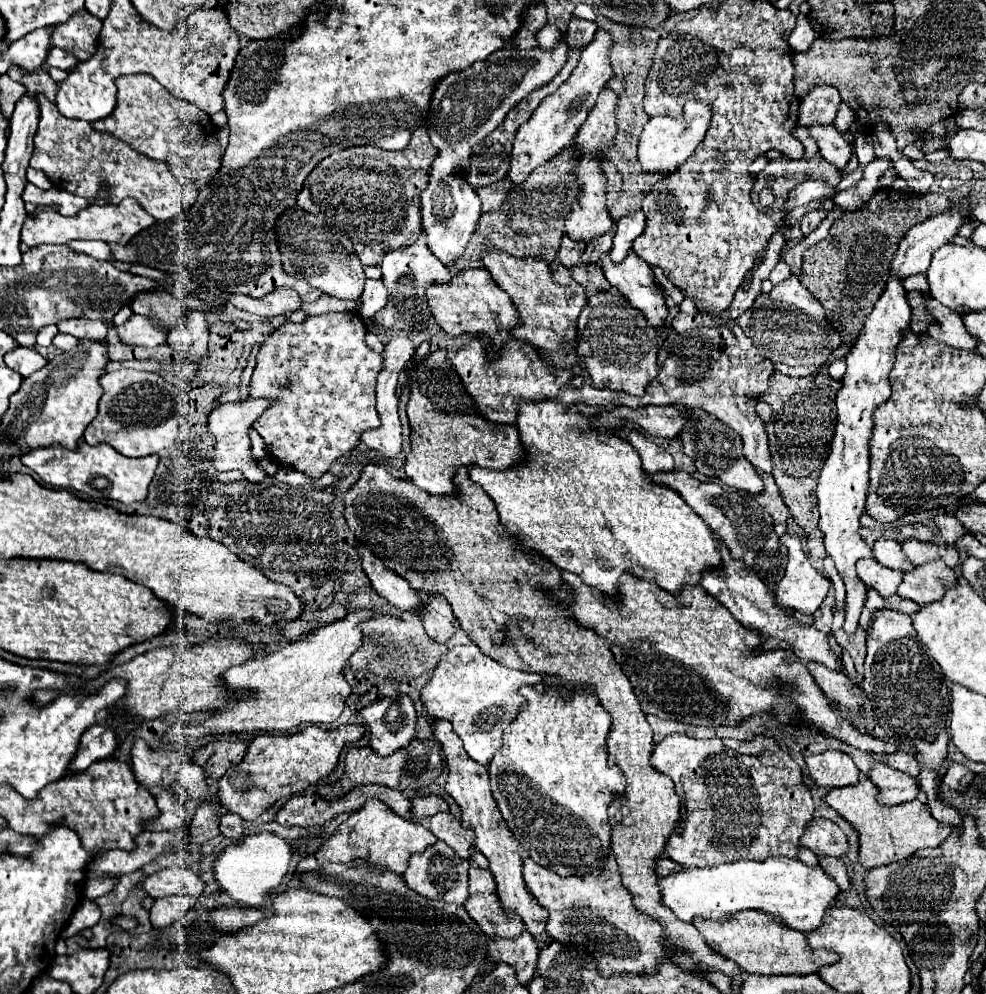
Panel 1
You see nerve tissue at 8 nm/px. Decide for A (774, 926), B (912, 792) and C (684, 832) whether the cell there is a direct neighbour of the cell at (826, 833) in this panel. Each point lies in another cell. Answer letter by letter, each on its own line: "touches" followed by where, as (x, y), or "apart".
A: apart
B: apart
C: touches (804, 831)

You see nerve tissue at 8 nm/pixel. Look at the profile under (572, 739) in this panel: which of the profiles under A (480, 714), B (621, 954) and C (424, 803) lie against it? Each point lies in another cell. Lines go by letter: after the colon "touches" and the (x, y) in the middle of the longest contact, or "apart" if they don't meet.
A: touches (514, 719)
B: touches (560, 875)
C: apart

